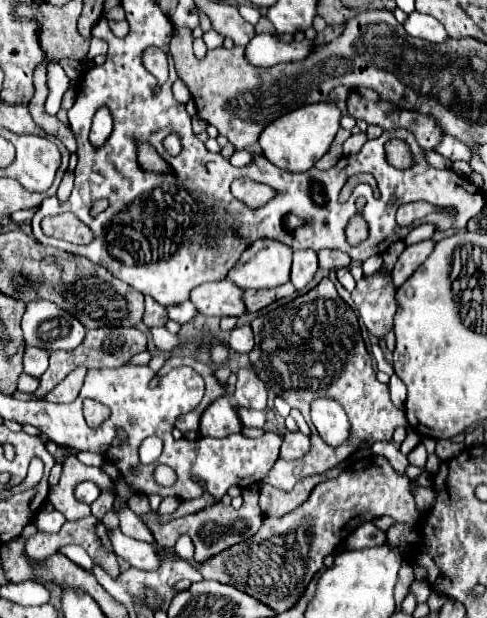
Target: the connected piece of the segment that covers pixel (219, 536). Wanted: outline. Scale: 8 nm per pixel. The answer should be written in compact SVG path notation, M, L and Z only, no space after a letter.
M253 484L249 488L243 488L243 506L239 510L217 502L217 504L197 512L197 514L183 516L183 518L165 522L165 524L159 522L159 514L141 514L141 520L151 528L151 534L155 536L155 542L159 546L173 546L181 534L187 534L195 544L195 562L203 564L203 560L217 556L219 552L231 548L237 542L247 540L251 534L255 534L259 530L261 520L263 520L263 512L257 504L257 496L259 496L259 486Z

